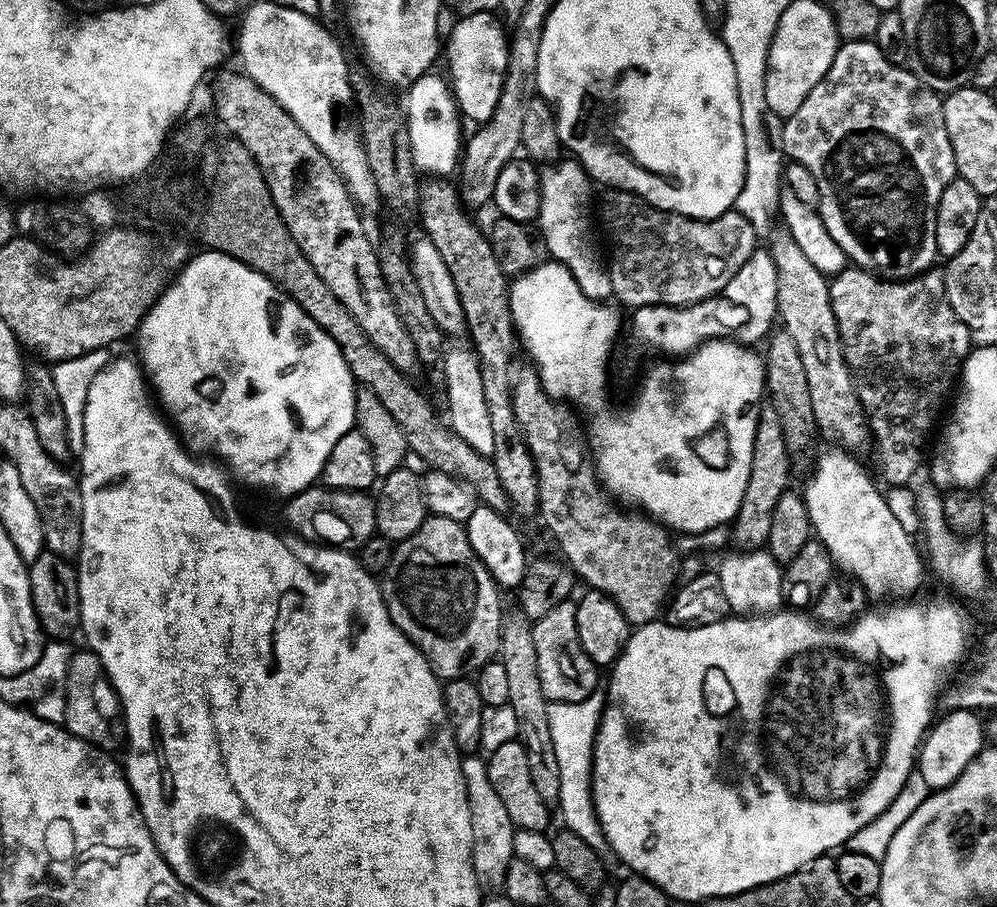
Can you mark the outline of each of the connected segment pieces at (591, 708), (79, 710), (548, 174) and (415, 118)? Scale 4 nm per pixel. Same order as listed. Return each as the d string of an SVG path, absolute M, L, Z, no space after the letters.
M597 690L582 702L549 703L550 737L554 744L559 767L558 812L564 821L563 827L578 834L595 852L603 853L606 848L604 831L596 817L596 804L592 801L592 752L596 749L596 731L600 715L606 707L606 696Z
M90 650L73 651L66 674L66 714L63 727L96 748L113 750L125 743L123 723L118 722L118 697L104 674L102 662Z
M564 158L539 169L540 215L538 227L546 238L548 255L555 263L566 266L578 282L578 290L597 302L613 299L612 279L605 257L600 257L596 236L592 233L592 187L594 181L575 159Z
M428 72L419 76L407 89L406 119L410 150L421 173L429 172L432 178L448 178L457 169L462 155L460 124L462 117L458 111L455 95L449 83L440 76Z

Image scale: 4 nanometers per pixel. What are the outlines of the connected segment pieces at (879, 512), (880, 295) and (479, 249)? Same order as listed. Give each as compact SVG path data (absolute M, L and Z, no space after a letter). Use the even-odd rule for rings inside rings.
M840 446L829 448L829 452L821 454L812 481L802 488L810 522L815 526L815 539L828 548L833 563L843 573L855 577L863 585L869 597L880 596L888 591L910 592L916 589L922 582L922 566L924 567L919 547L915 547L909 534L895 524L896 516L892 513L891 506L884 501L883 494L876 489L877 481L868 477L867 470L852 457L855 455L849 454Z
M848 266L845 267L844 271L837 273L829 283L828 293L832 299L834 318L838 322L844 357L848 363L848 368L852 372L852 380L856 384L856 393L861 406L864 408L864 415L867 416L870 440L873 445L876 443L876 468L880 471L881 476L879 476L879 479L881 481L884 479L888 484L904 484L919 470L920 463L923 460L925 463L926 452L924 456L924 447L928 444L928 435L932 432L932 423L935 422L936 415L940 412L940 403L943 402L944 395L948 391L950 391L949 393L953 391L954 381L957 379L960 365L963 364L964 359L968 357L969 351L973 347L972 334L958 318L958 314L954 314L954 310L946 298L944 273L940 270L929 270L923 272L920 276L913 276L910 280L881 280L879 276L874 276L871 272L864 271L863 268Z
M426 182L420 184L420 203L418 205L418 217L420 216L420 224L422 227L423 235L430 238L430 242L434 242L434 246L438 246L438 254L442 254L442 262L446 262L446 270L450 270L450 278L454 278L454 286L458 290L460 295L460 301L462 302L462 310L464 311L464 323L466 325L467 335L472 335L470 339L471 347L474 349L476 356L480 360L480 373L482 374L482 390L486 394L486 410L490 410L490 423L494 430L494 454L490 457L494 470L498 470L498 482L502 486L502 490L508 496L508 503L511 511L516 511L520 516L536 516L540 506L540 487L536 484L536 460L532 457L532 452L528 449L528 444L524 440L524 431L520 429L520 424L516 420L514 414L514 406L512 405L512 385L514 383L514 371L512 372L512 355L515 354L516 348L518 352L518 333L515 324L512 322L512 311L508 305L508 290L510 287L509 277L505 276L501 272L498 266L498 258L494 258L494 250L492 249L492 241L487 235L484 236L478 229L472 225L470 217L464 213L465 207L462 205L461 197L458 195L457 189L451 188L448 182L428 182L432 184L426 184Z

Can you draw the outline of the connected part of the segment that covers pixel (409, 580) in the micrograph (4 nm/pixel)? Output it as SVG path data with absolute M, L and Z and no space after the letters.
M425 516L410 538L393 547L379 586L394 626L428 659L441 681L471 677L483 664L497 659L502 592L474 554L465 525L450 518Z

